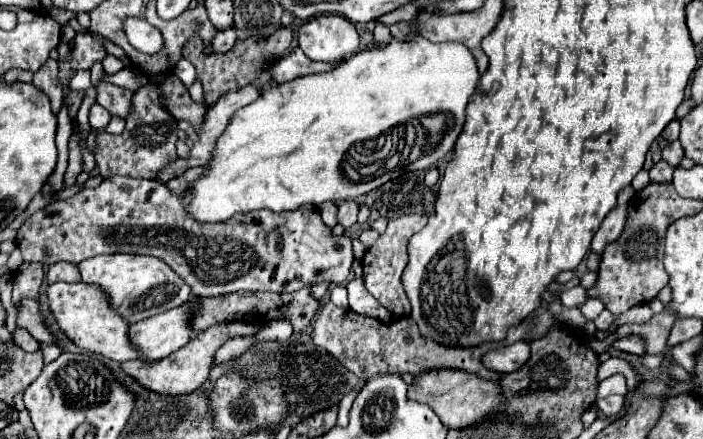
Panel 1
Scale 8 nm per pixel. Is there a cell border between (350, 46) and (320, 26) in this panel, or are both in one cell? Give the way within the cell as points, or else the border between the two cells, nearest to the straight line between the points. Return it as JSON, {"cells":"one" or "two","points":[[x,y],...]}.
{"cells":"one","points":[[334,38]]}

